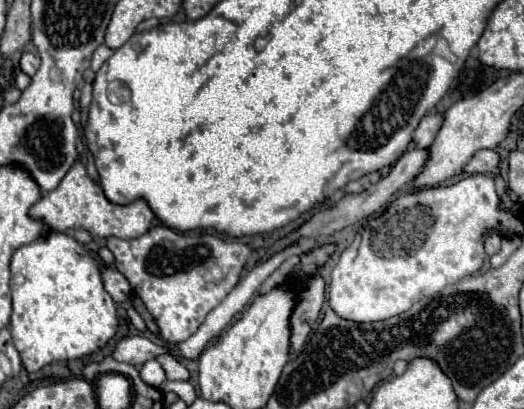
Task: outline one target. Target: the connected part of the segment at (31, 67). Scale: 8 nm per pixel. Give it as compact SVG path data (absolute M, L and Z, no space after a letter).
M22 53L22 59L20 59L20 69L26 73L26 75L34 75L38 71L38 65L40 65L40 57L38 55L32 55L32 53Z

